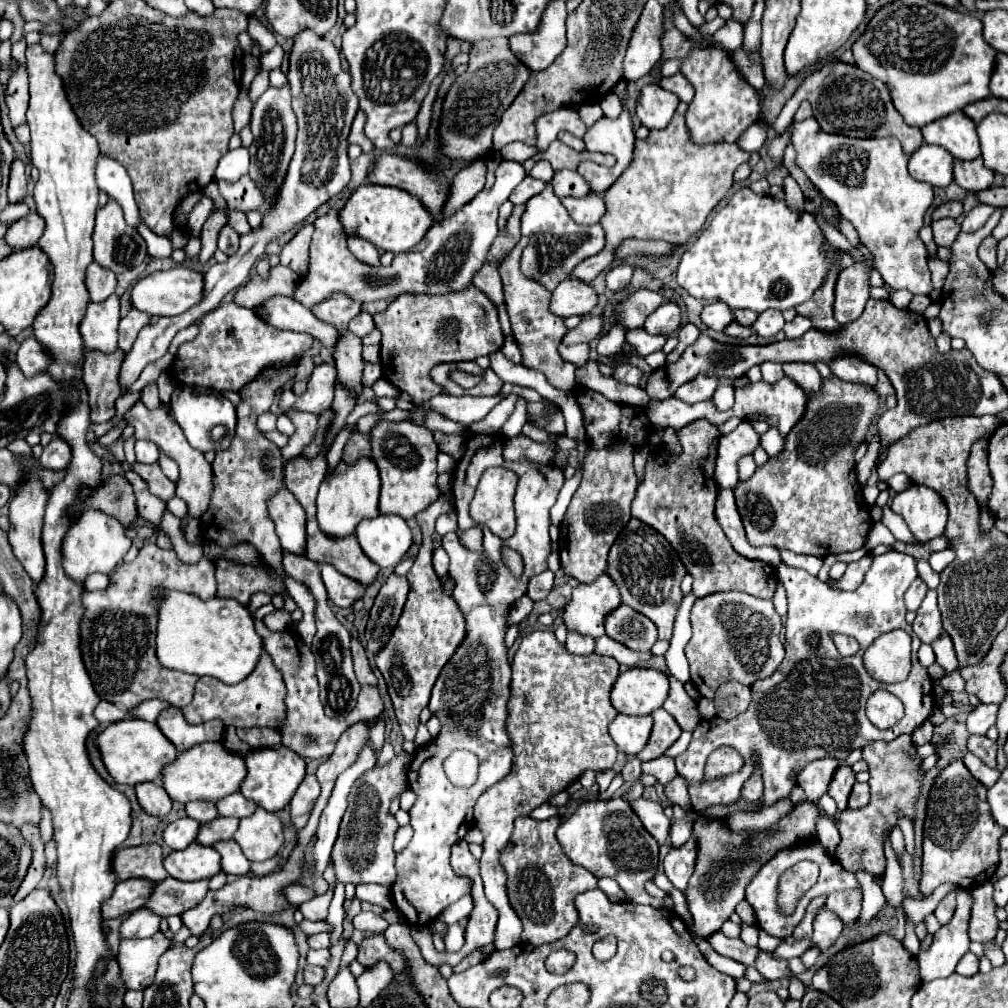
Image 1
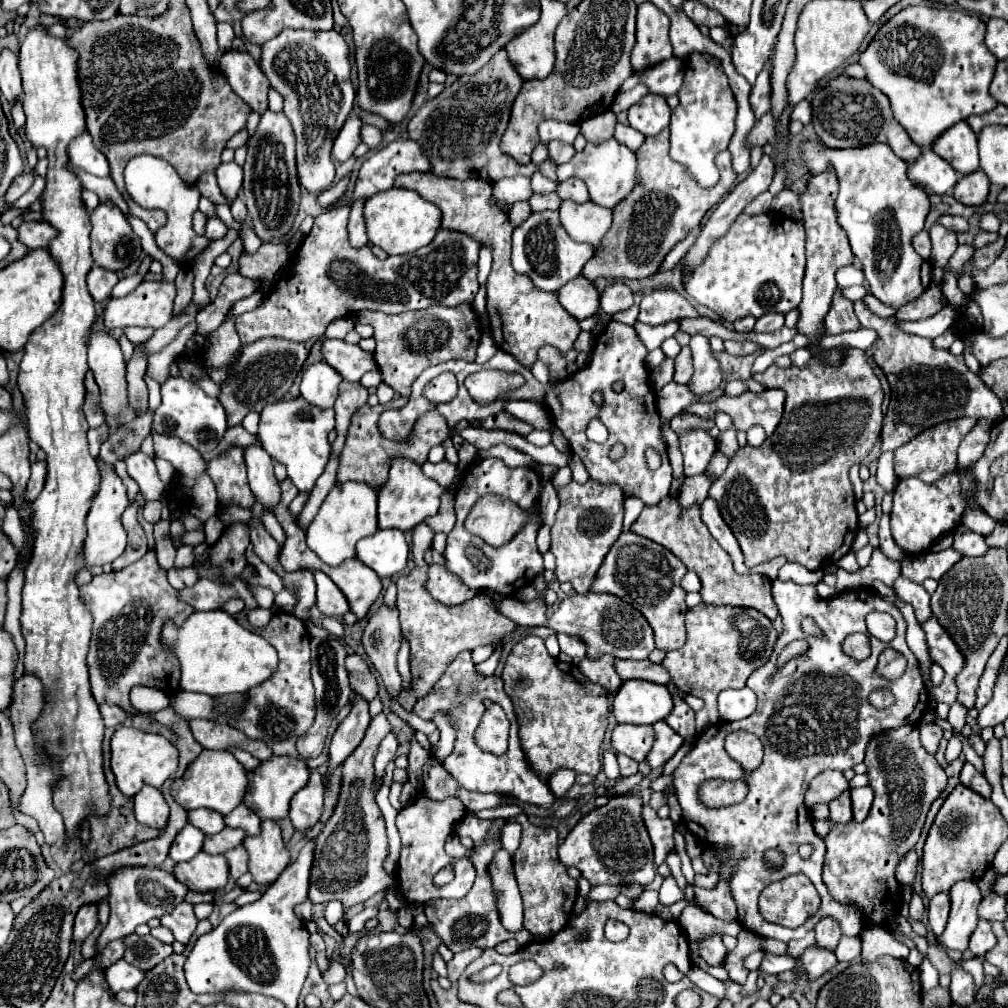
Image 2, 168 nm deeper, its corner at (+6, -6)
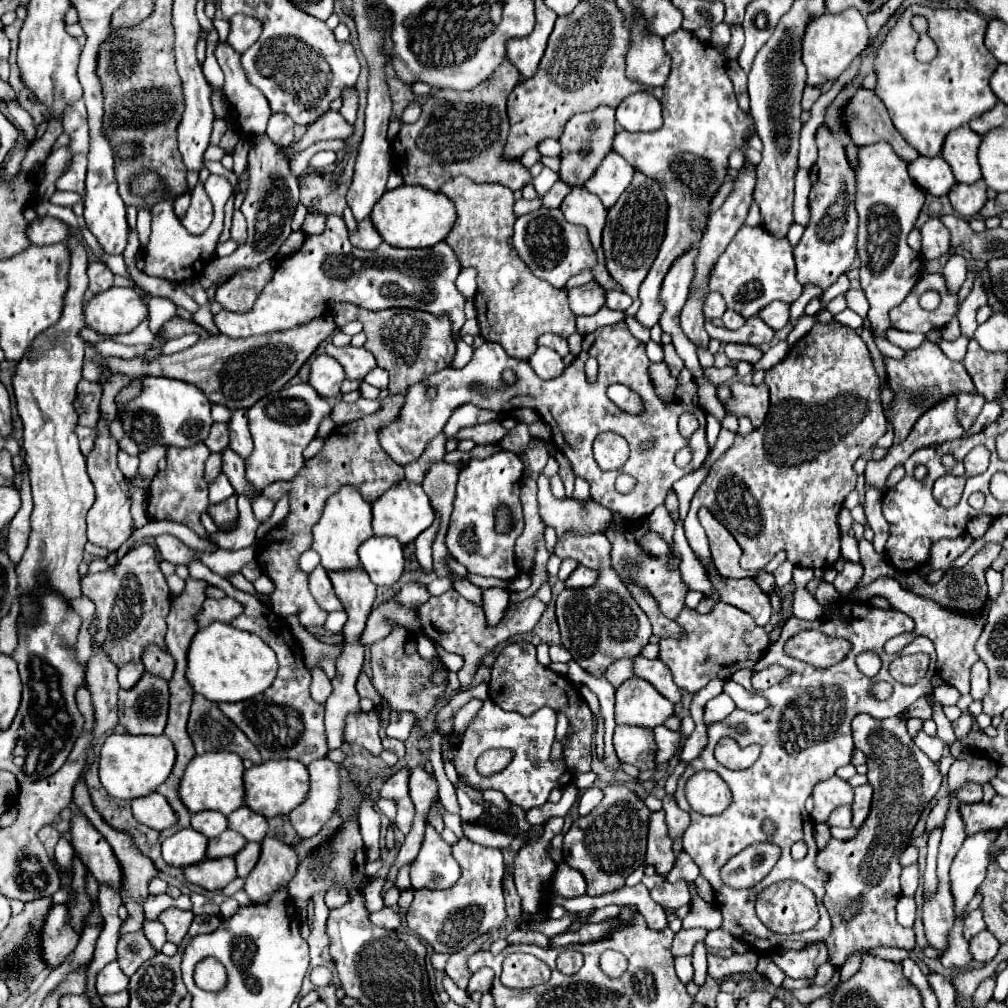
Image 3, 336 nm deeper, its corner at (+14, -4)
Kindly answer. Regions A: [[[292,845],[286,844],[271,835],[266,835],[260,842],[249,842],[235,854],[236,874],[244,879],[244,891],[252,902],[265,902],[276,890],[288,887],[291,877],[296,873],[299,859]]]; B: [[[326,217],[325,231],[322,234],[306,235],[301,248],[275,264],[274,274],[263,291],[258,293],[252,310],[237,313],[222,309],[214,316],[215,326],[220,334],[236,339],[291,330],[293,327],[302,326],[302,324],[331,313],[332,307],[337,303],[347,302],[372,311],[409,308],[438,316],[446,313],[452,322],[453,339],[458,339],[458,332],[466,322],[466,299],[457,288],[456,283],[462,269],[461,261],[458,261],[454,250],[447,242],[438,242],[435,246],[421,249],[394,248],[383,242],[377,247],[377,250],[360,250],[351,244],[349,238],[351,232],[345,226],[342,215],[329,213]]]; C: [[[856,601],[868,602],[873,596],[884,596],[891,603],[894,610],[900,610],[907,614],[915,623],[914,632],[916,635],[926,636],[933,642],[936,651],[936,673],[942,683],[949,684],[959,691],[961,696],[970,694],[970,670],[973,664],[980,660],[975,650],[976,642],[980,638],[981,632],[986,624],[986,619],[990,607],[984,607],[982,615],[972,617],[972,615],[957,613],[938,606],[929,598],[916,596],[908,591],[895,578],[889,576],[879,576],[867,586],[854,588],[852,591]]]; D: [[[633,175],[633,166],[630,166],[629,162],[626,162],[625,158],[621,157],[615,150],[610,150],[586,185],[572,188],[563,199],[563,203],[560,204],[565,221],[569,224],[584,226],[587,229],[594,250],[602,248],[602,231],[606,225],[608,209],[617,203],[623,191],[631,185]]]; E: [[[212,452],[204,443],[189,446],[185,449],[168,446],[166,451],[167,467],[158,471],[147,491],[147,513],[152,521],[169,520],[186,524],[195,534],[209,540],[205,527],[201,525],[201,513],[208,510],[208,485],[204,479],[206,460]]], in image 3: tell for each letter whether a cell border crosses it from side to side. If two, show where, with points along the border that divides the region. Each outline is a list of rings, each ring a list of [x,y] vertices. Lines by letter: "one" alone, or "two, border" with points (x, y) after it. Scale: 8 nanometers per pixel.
A: two, border (260, 843), (258, 857), (244, 879)
B: one
C: one
D: two, border (585, 186), (588, 191), (598, 197), (607, 209)
E: one

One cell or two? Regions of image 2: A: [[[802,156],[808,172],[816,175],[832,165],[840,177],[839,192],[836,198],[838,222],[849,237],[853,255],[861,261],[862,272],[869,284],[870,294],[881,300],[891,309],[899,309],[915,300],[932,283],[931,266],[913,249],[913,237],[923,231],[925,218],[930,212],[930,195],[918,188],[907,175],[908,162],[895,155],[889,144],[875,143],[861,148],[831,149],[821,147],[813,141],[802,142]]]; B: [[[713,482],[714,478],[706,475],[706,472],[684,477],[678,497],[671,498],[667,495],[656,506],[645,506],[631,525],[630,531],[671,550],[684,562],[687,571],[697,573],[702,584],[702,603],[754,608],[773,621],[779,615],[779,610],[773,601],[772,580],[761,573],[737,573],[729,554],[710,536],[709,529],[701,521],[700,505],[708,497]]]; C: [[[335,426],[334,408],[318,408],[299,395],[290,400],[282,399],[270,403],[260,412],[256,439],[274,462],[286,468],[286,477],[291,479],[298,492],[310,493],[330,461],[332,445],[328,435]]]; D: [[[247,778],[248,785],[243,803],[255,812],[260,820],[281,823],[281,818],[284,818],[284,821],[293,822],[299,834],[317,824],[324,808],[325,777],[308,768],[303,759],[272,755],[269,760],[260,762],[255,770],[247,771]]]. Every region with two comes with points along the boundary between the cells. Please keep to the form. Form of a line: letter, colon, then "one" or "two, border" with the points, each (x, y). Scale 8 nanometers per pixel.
A: one
B: two, border (678, 497), (678, 502), (683, 509), (694, 504), (699, 505)
C: one
D: two, border (311, 770), (306, 783), (290, 799), (288, 819)

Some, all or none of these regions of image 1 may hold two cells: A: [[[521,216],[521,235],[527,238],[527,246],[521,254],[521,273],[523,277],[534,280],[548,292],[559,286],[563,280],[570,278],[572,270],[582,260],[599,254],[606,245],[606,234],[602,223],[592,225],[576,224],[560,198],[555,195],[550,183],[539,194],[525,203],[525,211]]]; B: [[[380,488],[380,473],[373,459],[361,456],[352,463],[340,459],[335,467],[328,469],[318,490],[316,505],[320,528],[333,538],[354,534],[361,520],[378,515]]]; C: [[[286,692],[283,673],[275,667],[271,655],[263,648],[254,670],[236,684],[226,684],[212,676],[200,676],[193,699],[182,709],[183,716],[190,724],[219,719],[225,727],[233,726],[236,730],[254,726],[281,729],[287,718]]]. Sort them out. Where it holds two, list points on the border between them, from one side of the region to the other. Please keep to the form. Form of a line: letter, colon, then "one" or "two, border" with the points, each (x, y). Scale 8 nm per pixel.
A: one
B: one
C: one

